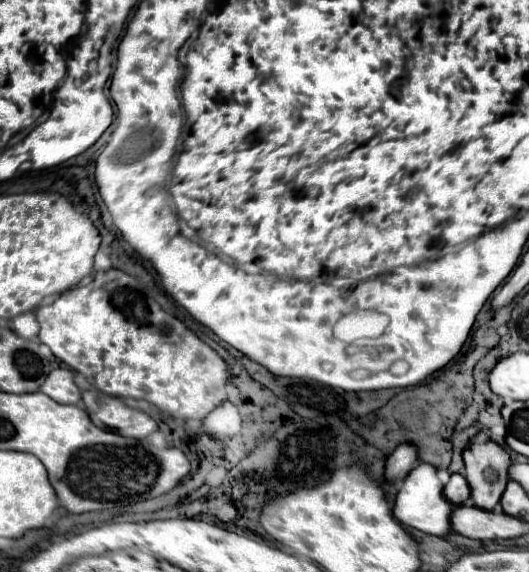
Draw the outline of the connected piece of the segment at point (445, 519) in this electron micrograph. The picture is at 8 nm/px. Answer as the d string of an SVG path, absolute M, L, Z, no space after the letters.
M418 463L414 467L414 471L410 471L410 475L404 479L404 483L396 495L396 503L394 503L394 515L404 527L418 529L418 531L424 531L430 535L448 535L454 509L456 509L456 505L446 499L444 483L438 479L436 467L430 463Z

